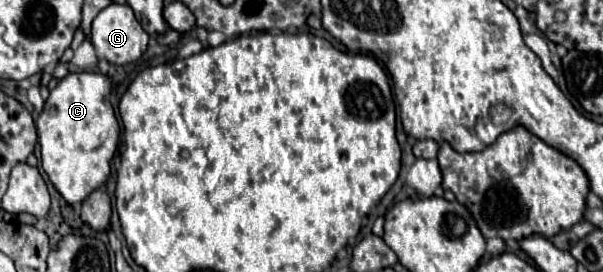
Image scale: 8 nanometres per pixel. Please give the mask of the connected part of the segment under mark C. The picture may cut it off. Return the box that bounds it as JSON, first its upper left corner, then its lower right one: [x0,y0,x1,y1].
[37,72,119,204]

